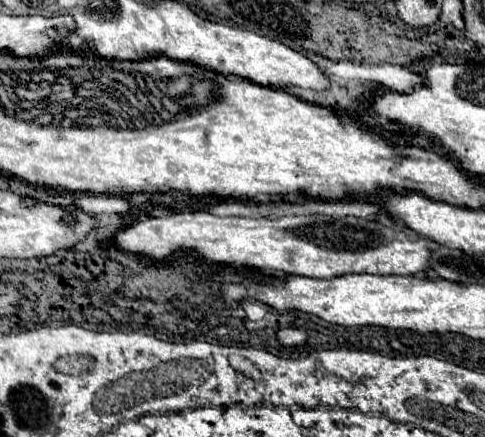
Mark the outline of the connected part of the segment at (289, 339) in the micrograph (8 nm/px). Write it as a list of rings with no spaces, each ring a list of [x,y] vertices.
[[[296,327],[280,329],[276,335],[278,335],[282,345],[302,345],[306,341],[306,333],[302,329],[296,329]]]

